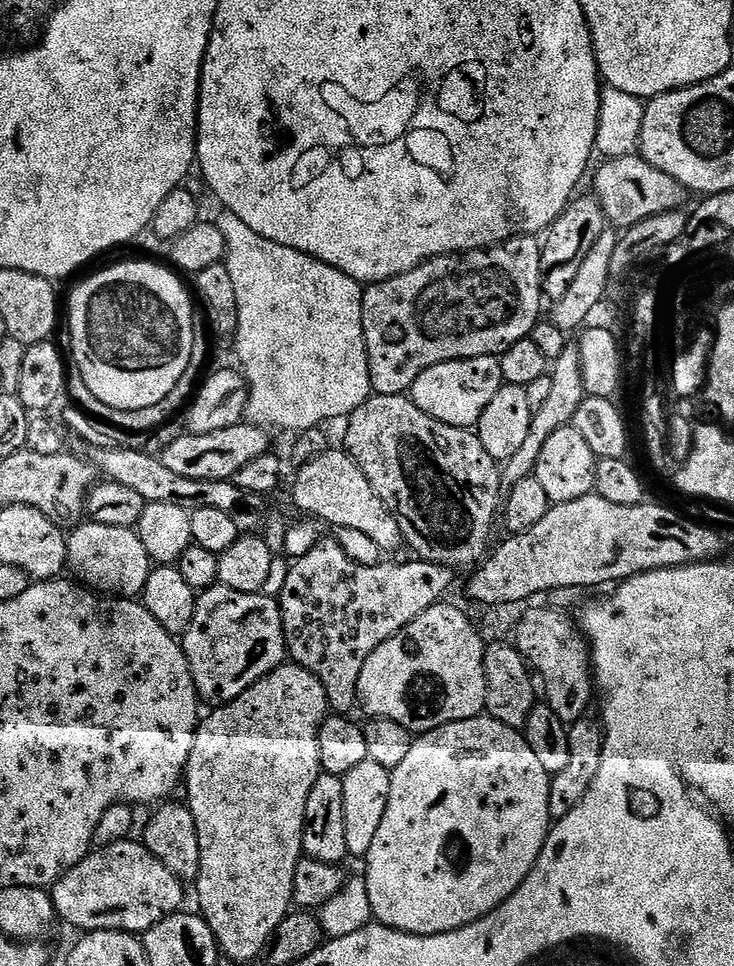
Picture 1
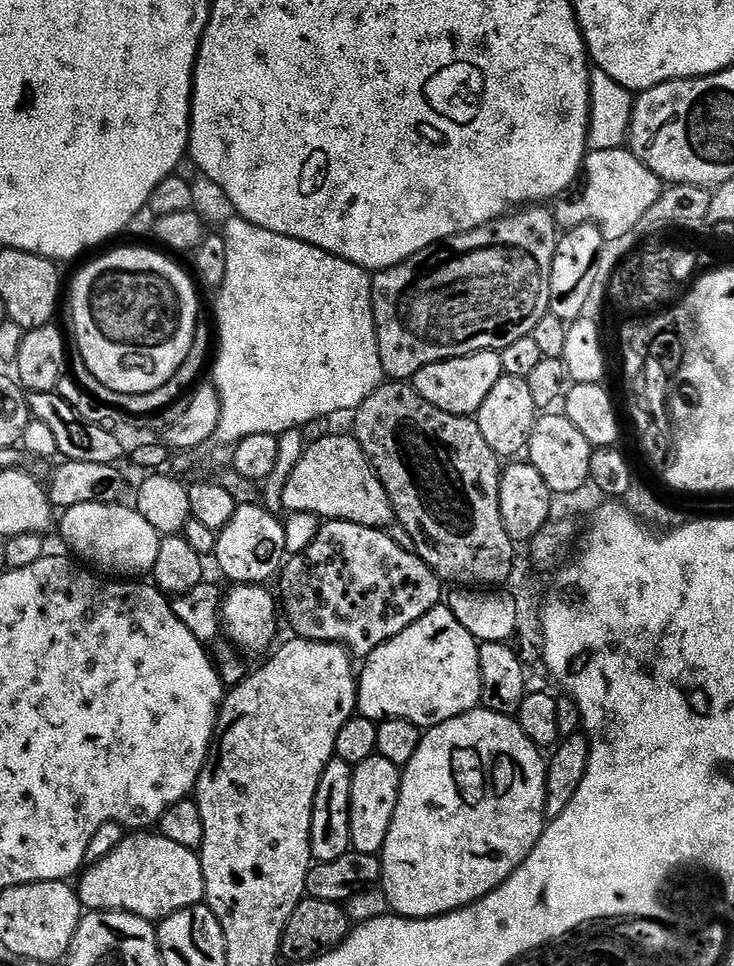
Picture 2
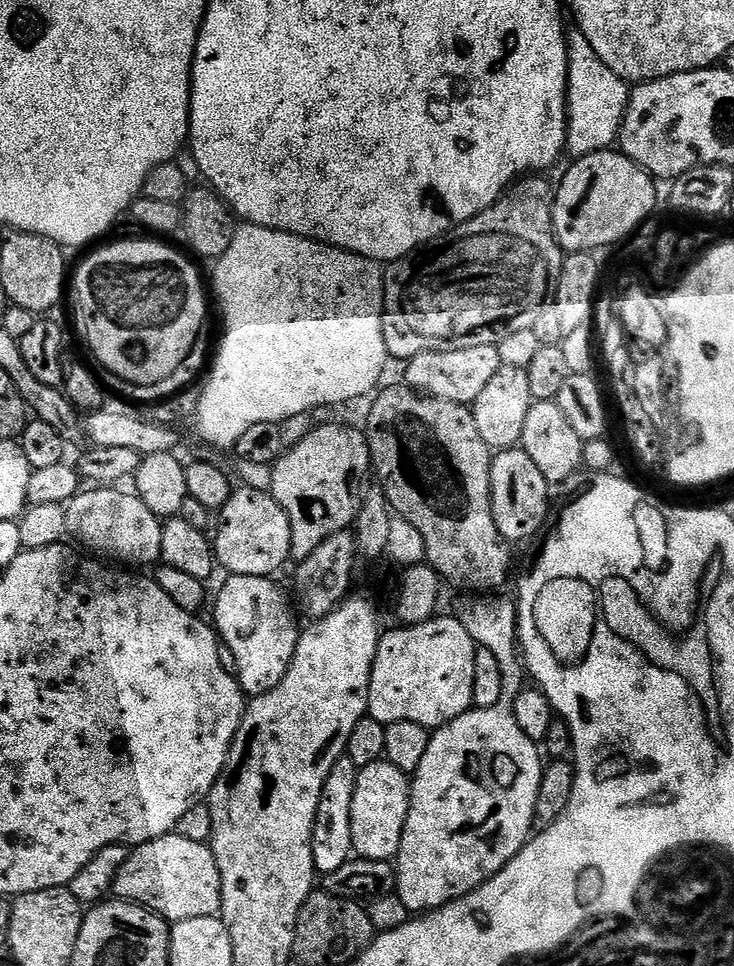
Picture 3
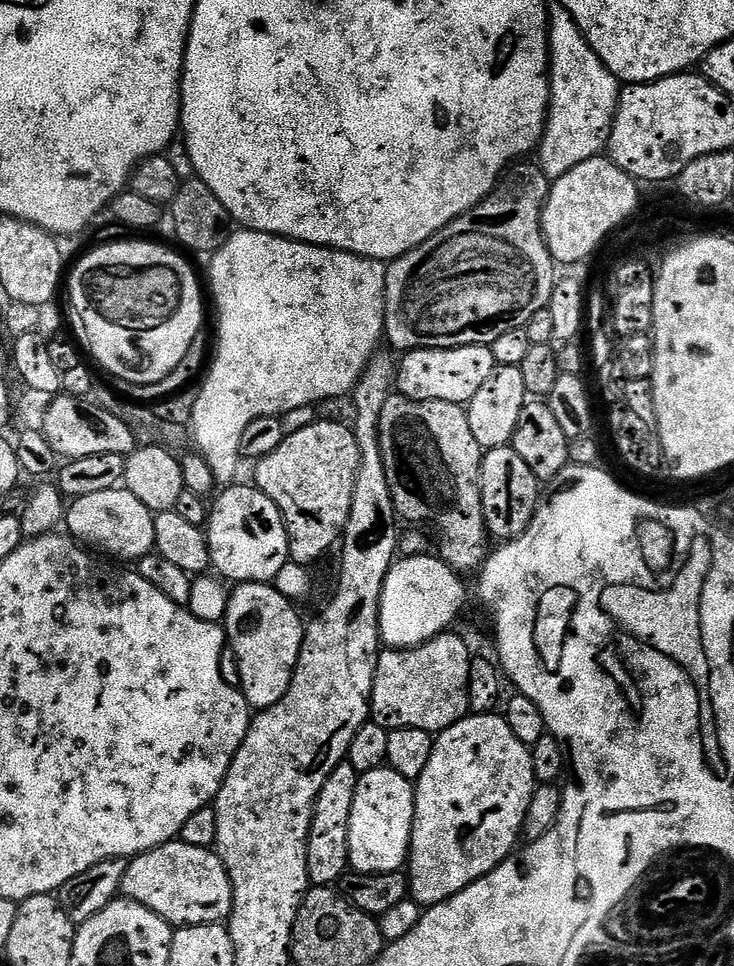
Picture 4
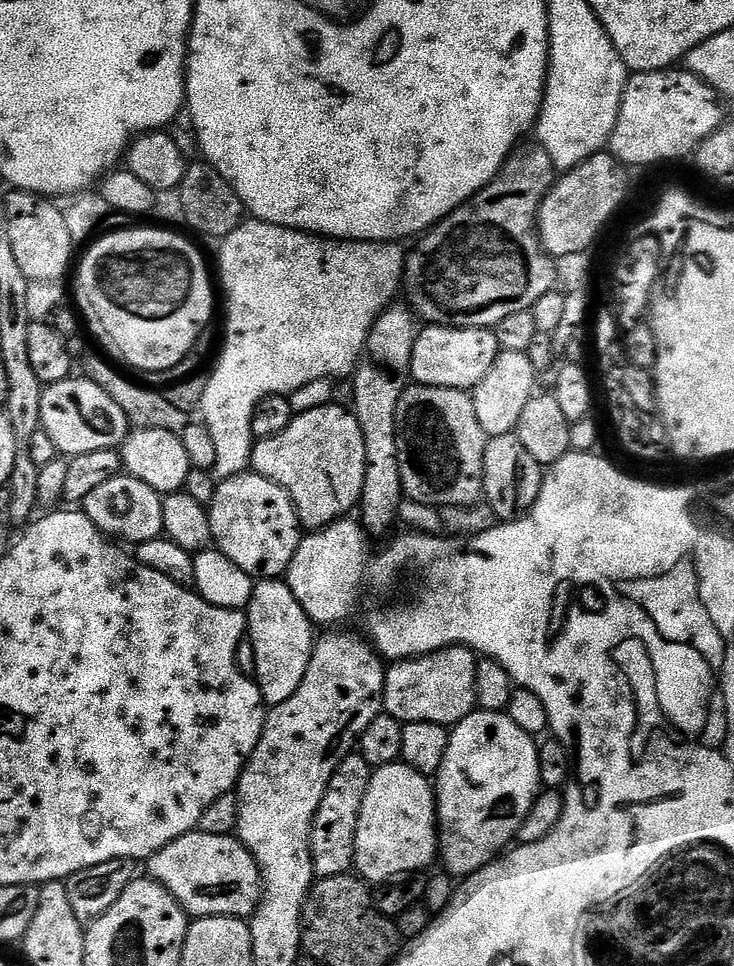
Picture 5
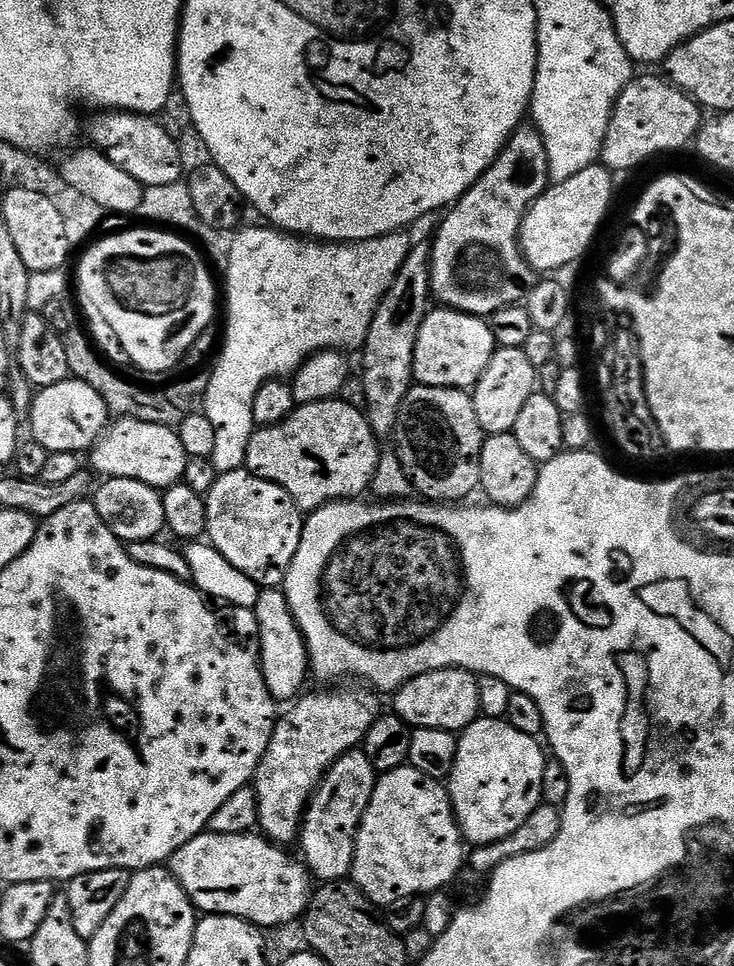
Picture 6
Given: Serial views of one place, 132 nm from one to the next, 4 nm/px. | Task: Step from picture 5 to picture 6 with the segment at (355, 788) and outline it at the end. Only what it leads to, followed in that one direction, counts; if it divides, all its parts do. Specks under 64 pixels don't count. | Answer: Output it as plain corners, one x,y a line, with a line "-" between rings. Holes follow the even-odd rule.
353,750
328,769
320,787
313,792
304,813
298,844
304,847
302,859
317,881
335,882
351,873
356,835
376,789
377,779
377,770
368,753

